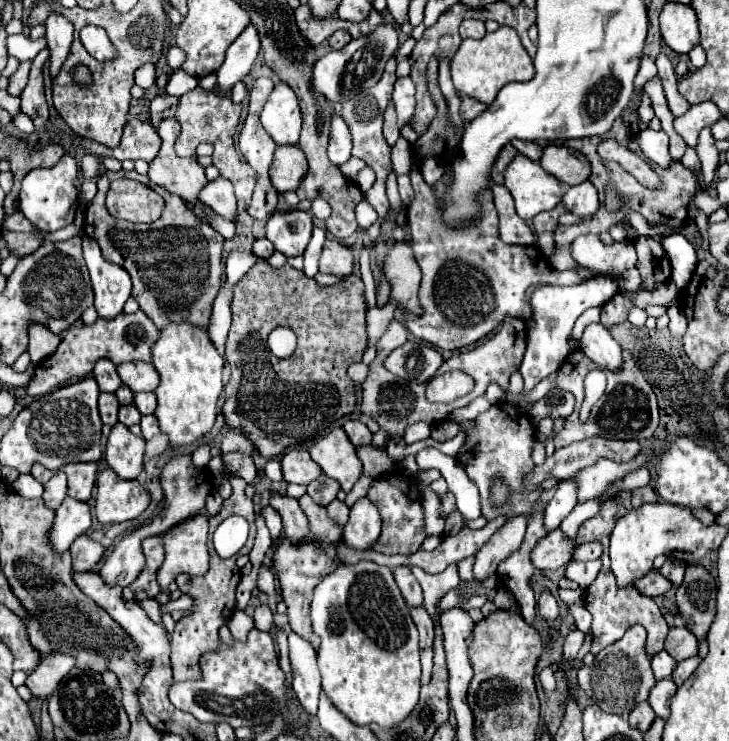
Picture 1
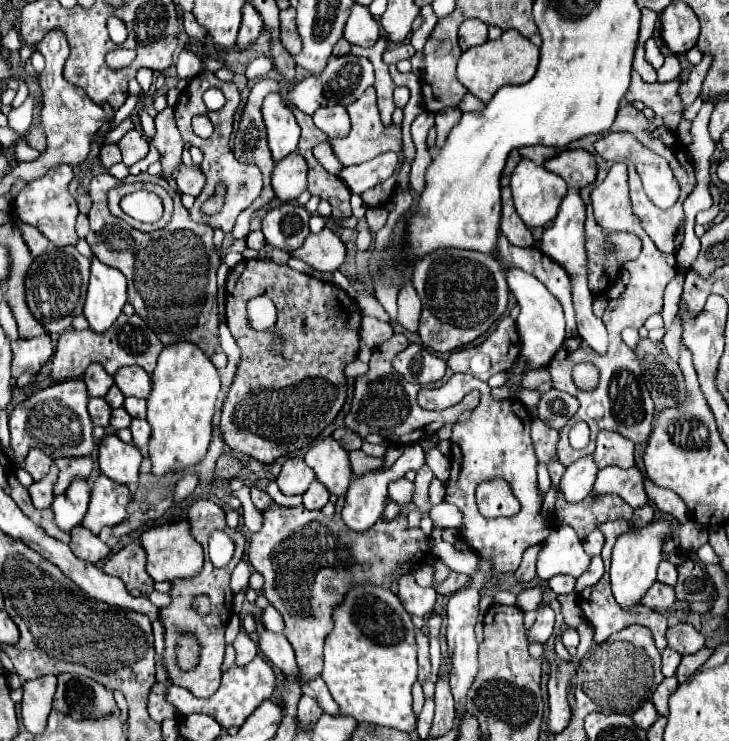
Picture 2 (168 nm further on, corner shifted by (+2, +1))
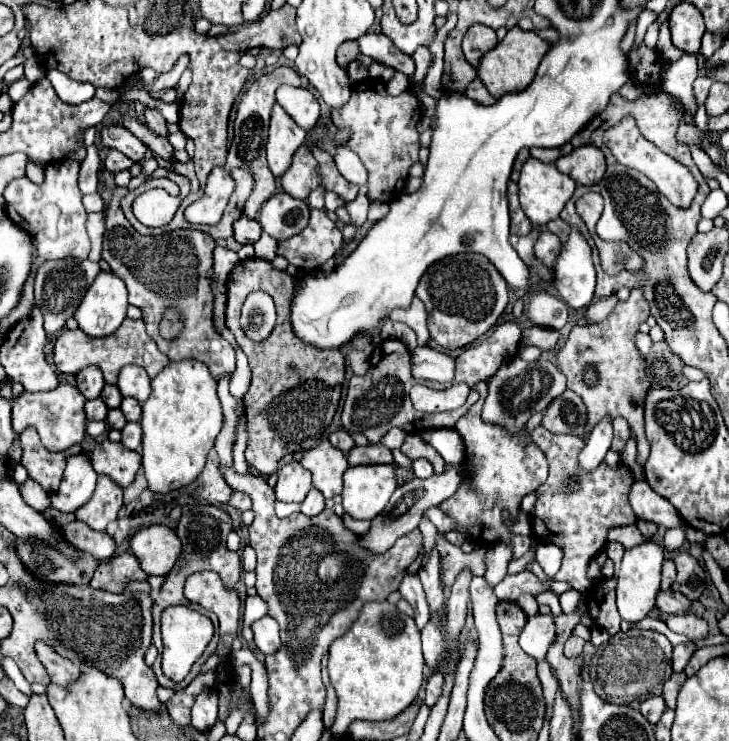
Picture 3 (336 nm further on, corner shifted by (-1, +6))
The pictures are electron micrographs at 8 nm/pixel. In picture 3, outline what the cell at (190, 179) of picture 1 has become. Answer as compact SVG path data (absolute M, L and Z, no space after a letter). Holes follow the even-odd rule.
M145 108L145 122L147 122L147 126L155 132L155 134L159 134L159 136L167 136L167 122L165 122L165 118L161 116L161 112L159 110L155 110L155 108Z

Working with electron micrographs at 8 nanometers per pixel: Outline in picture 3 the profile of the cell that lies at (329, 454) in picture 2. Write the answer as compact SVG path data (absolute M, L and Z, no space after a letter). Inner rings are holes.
M327 440L303 454L301 466L313 474L313 488L325 498L333 498L343 490L343 474L349 468L347 456L333 448Z

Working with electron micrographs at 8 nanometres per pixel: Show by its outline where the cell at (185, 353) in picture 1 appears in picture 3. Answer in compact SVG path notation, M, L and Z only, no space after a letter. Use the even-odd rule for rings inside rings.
M179 360L163 368L157 378L151 380L151 396L143 402L141 430L143 430L143 474L149 482L149 490L157 494L167 494L189 486L201 474L207 454L213 448L215 436L221 430L223 414L217 398L217 382L209 374L209 368L197 360Z

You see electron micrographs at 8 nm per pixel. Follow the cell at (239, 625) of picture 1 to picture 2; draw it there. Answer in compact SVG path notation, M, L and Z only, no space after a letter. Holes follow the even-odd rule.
M244 629L238 633L238 637L234 641L234 649L236 649L236 663L238 665L250 663L256 657L256 653L258 653L256 643L250 639L250 635Z

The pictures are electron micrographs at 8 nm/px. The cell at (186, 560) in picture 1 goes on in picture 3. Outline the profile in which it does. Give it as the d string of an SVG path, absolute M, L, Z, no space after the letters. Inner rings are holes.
M149 526L131 538L131 554L137 556L143 572L165 576L181 554L181 542L171 528Z

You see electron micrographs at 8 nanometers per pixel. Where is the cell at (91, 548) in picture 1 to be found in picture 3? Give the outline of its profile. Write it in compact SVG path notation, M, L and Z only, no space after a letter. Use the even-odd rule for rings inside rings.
M71 522L61 528L63 538L75 548L93 554L97 560L107 560L115 552L115 540L107 532L95 532L85 522Z

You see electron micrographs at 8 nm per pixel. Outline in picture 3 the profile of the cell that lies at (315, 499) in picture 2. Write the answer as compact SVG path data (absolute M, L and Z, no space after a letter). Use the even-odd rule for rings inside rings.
M313 488L313 490L307 494L307 498L303 500L301 512L303 512L305 516L317 516L317 514L321 514L323 508L325 508L325 498L323 498L323 494L319 494L319 490Z

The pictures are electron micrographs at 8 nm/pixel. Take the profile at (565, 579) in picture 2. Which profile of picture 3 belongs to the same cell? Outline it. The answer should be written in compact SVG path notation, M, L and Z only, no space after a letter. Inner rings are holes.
M537 426L531 434L533 442L541 448L549 462L549 478L537 488L537 502L533 508L533 536L543 544L555 544L563 550L561 576L555 580L571 584L577 592L589 592L591 582L587 580L587 566L607 544L607 532L617 526L635 524L637 518L629 504L629 488L635 482L633 472L623 462L617 468L609 468L605 462L591 470L591 474L581 474L577 470L579 452L585 448L583 438L575 436L555 436L543 426Z

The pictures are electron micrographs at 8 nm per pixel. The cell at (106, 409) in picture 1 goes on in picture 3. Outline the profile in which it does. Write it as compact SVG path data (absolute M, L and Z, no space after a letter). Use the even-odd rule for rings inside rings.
M101 398L85 402L85 416L87 416L87 420L105 420L107 418L107 410L109 408L105 406L105 402L101 402Z

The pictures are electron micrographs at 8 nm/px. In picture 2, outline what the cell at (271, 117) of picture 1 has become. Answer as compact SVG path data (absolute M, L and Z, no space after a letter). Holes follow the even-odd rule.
M270 93L262 105L262 117L268 131L268 145L274 161L284 159L288 153L296 151L300 139L300 127L286 103L282 103L280 93Z

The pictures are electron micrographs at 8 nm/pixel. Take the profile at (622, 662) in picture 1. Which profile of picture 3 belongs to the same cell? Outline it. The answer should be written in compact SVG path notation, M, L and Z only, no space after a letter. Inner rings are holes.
M631 628L629 632L611 638L607 644L599 646L593 662L591 662L591 680L595 692L601 694L603 700L635 706L641 704L649 696L661 696L663 682L671 676L671 642L655 632L655 630L639 630Z

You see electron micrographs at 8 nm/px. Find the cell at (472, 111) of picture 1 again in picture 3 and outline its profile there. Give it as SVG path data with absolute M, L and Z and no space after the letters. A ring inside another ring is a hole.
M475 78L469 86L467 86L467 90L465 90L465 94L469 96L469 98L473 98L473 100L477 100L477 102L481 102L481 104L485 104L485 106L489 106L489 104L493 104L493 102L497 102L489 92L487 92L487 88L481 84L481 80L479 78Z

